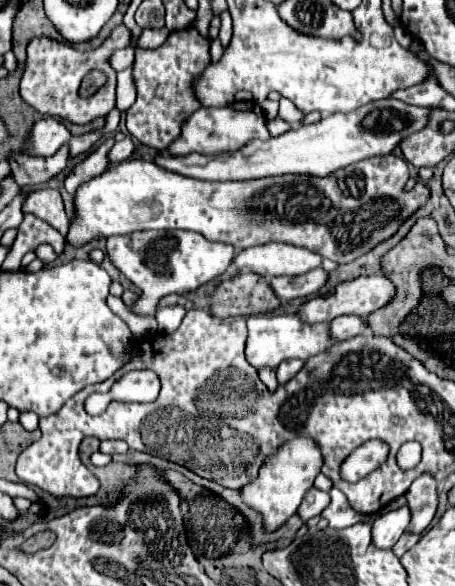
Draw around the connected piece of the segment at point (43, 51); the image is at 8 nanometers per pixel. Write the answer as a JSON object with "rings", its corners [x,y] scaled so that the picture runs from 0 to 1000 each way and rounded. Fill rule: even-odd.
{"rings":[[[270,39],[257,43],[244,53],[244,60],[226,70],[226,77],[204,87],[169,87],[165,80],[143,70],[125,70],[125,67],[108,67],[108,63],[77,63],[64,70],[57,84],[57,114],[46,128],[46,148],[42,148],[46,169],[95,196],[134,200],[134,203],[147,203],[169,213],[191,212],[218,200],[235,200],[235,193],[255,179],[257,145],[257,125],[240,114],[235,101],[253,84],[270,84],[284,77],[288,77],[288,53]],[[204,118],[231,125],[235,142],[209,162],[182,169],[182,166],[174,166],[174,145],[178,145],[174,125],[178,125],[178,138],[182,138],[182,131],[191,125],[200,125]]]}

